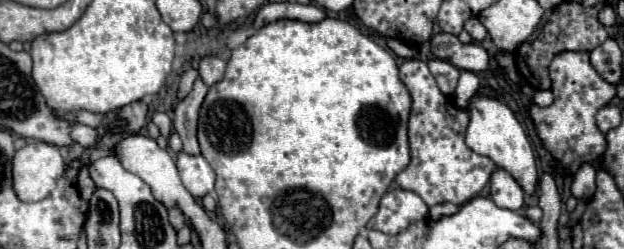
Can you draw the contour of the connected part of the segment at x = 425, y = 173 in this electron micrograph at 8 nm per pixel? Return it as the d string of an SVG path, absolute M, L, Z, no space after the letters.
M405 60L399 66L399 78L413 98L413 108L409 116L411 162L405 170L397 174L395 182L403 190L417 192L427 202L427 206L443 202L463 206L487 186L489 176L497 166L491 158L473 152L465 144L463 134L469 124L469 112L451 104L451 100L437 88L433 74L423 60Z

